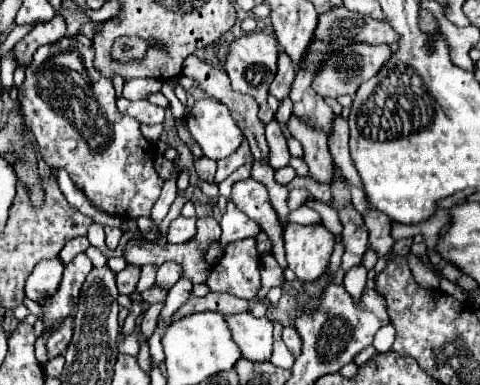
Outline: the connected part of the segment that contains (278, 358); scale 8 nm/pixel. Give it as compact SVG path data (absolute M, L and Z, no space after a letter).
M274 321L274 331L273 331L273 352L270 361L280 367L282 369L291 369L295 358L293 355L288 351L288 348L284 344L283 340L281 339L283 325L280 322Z

